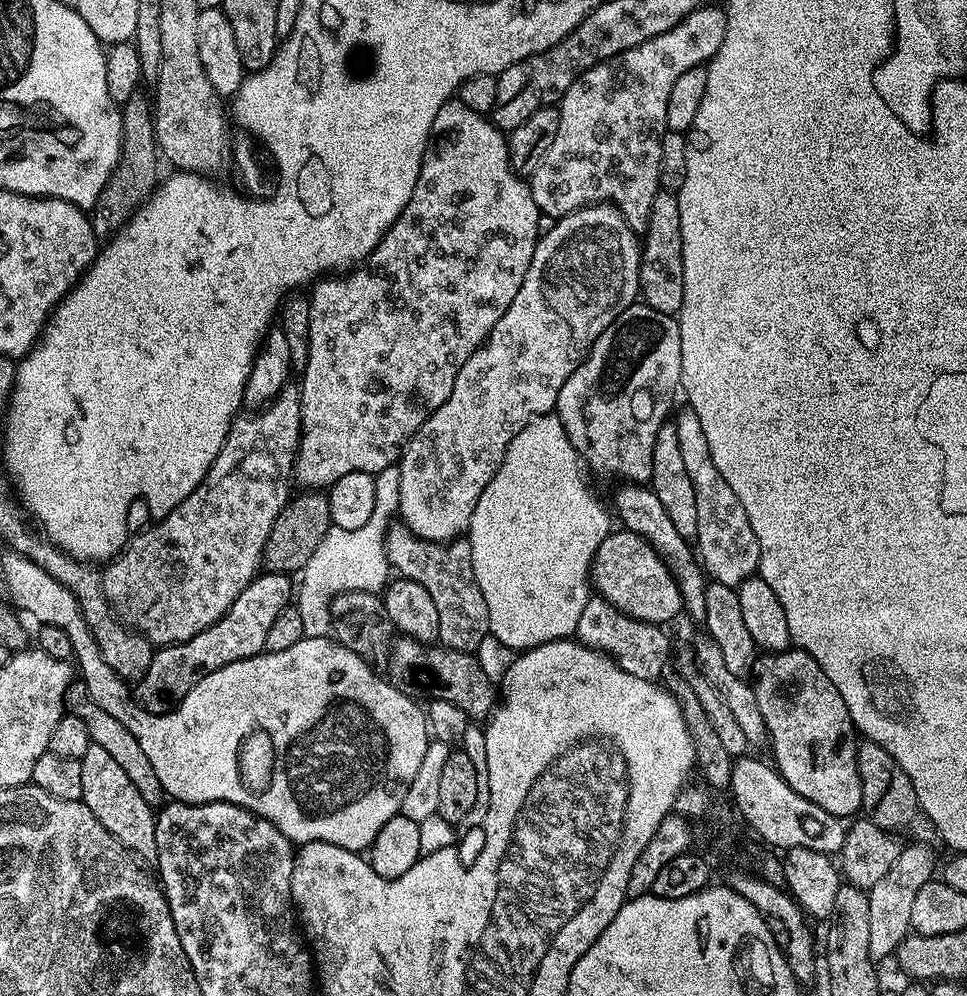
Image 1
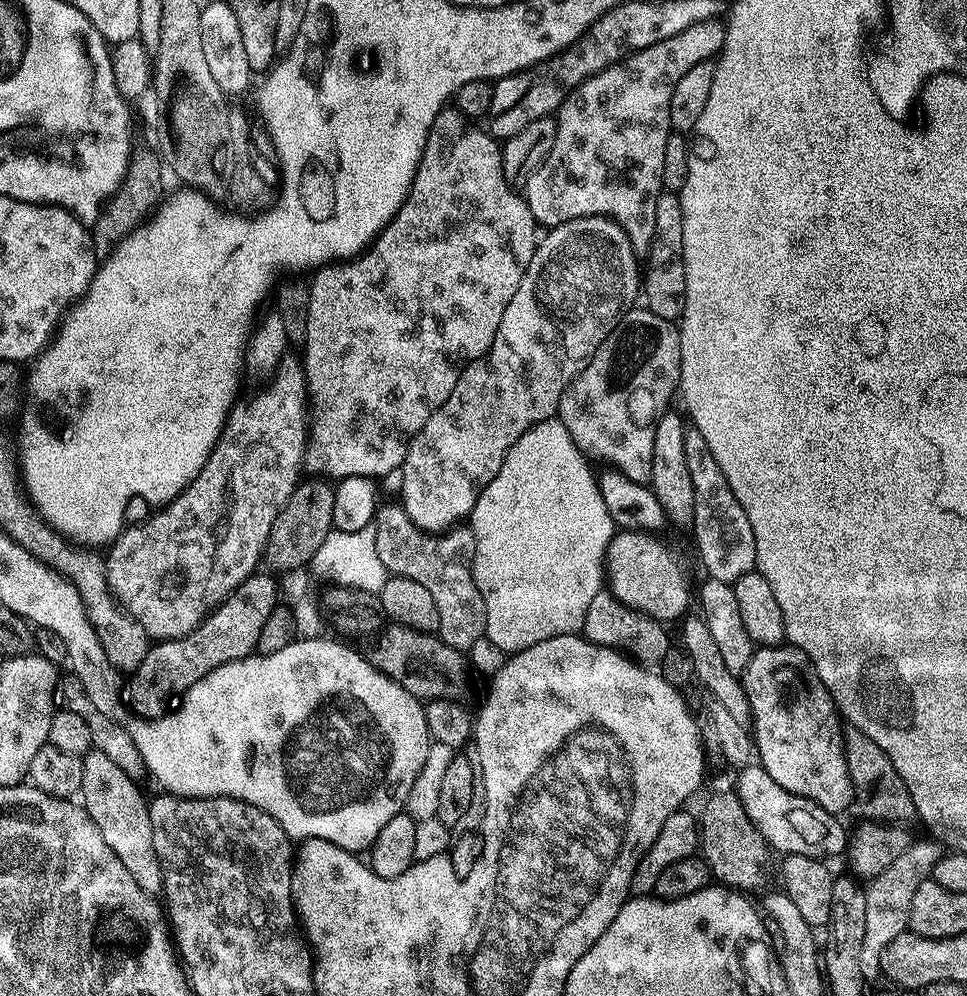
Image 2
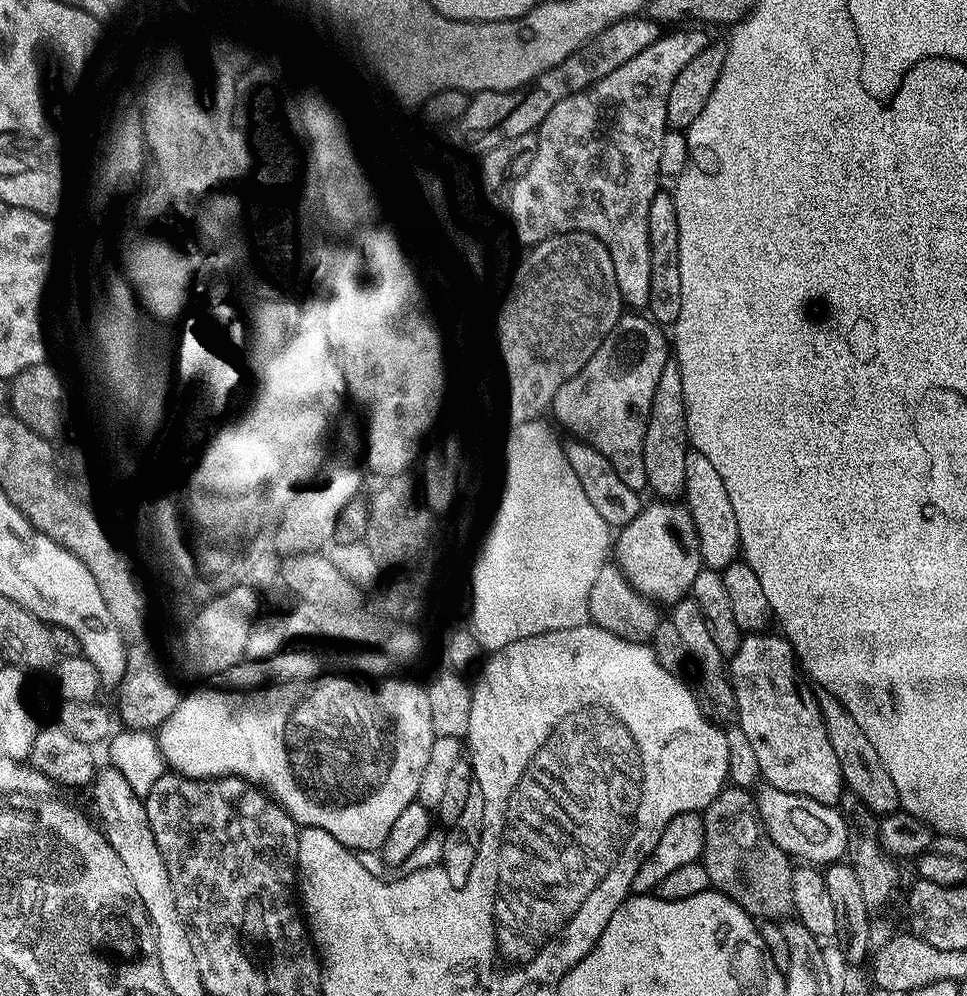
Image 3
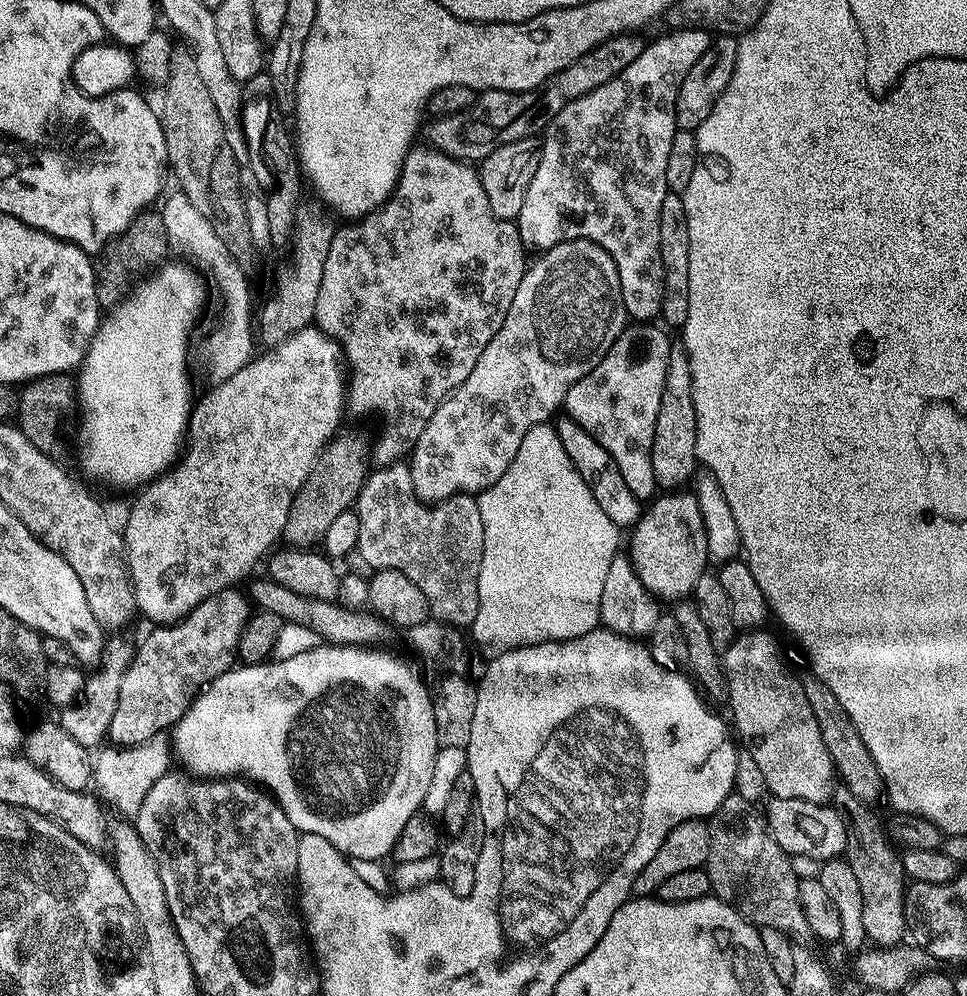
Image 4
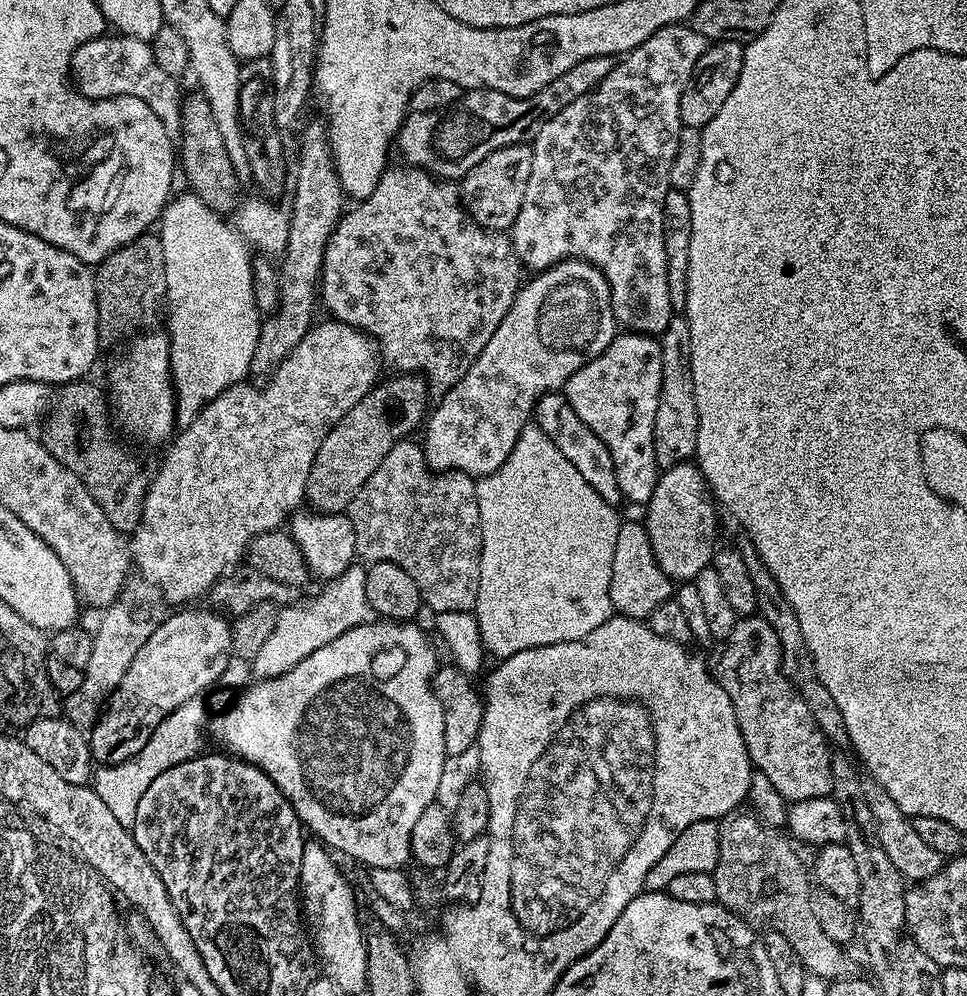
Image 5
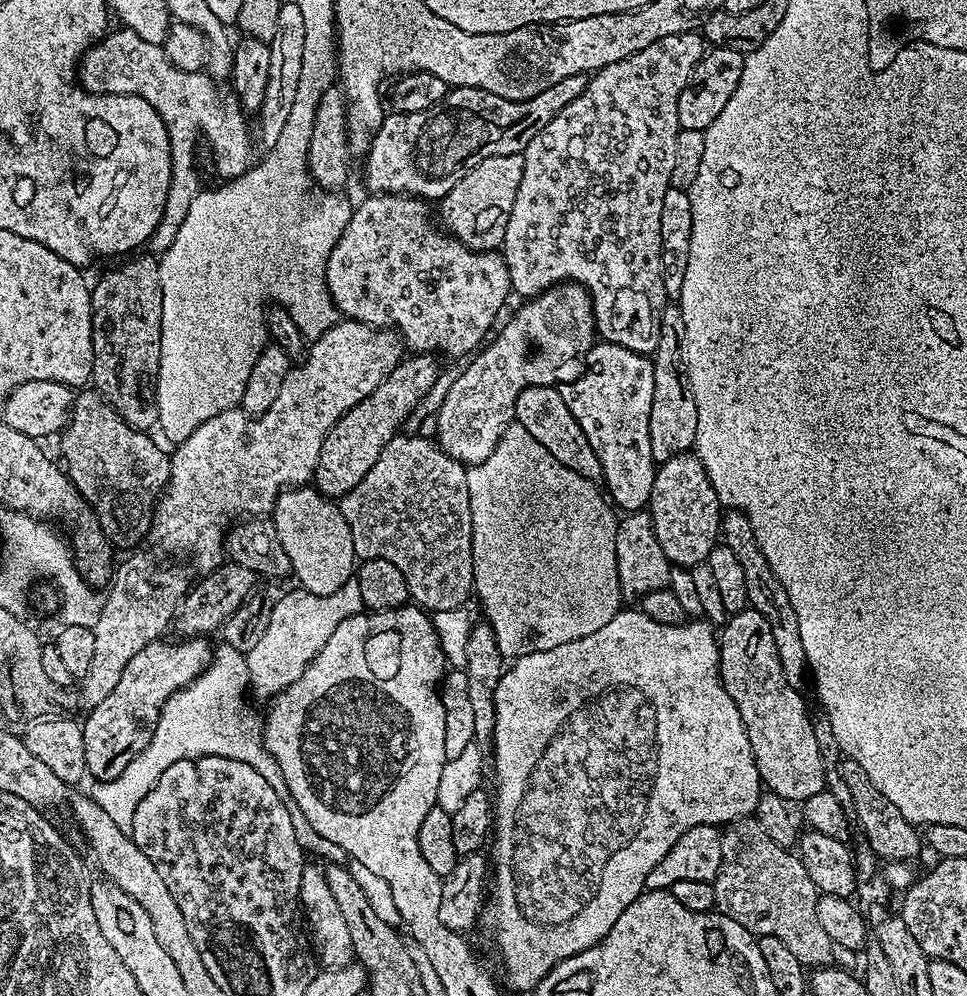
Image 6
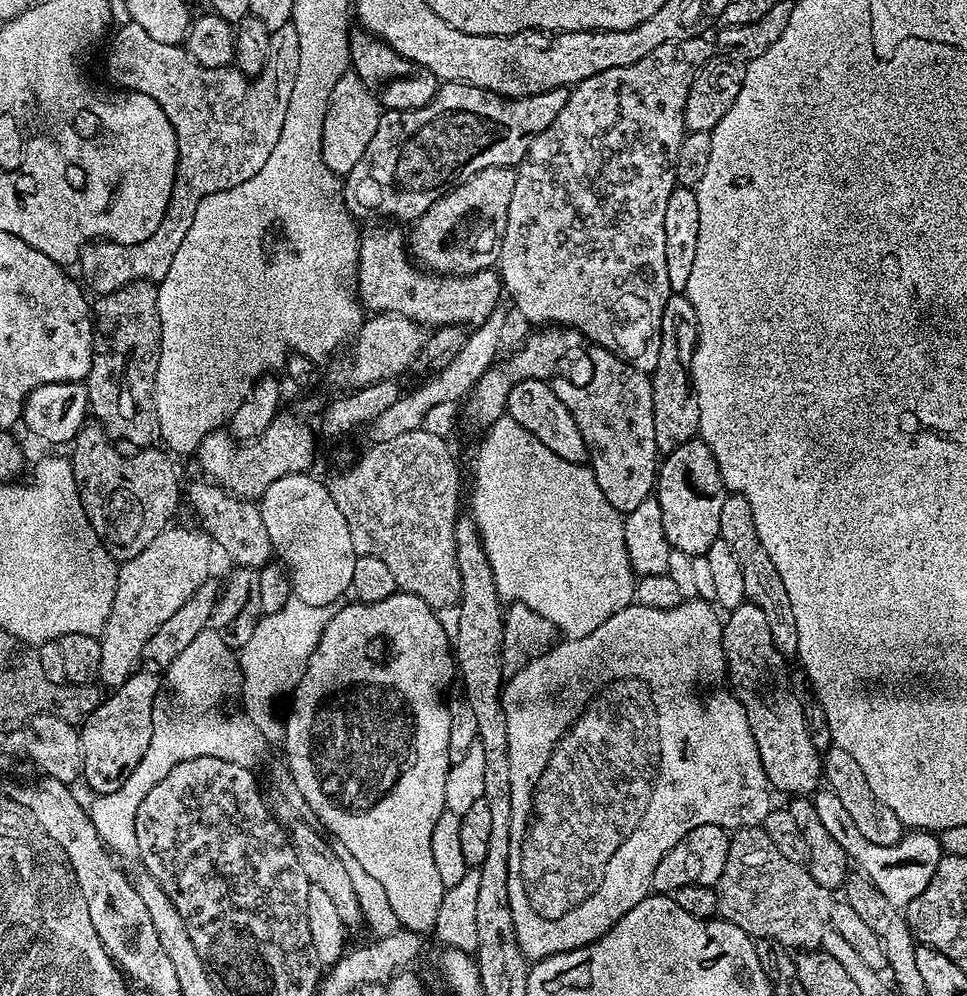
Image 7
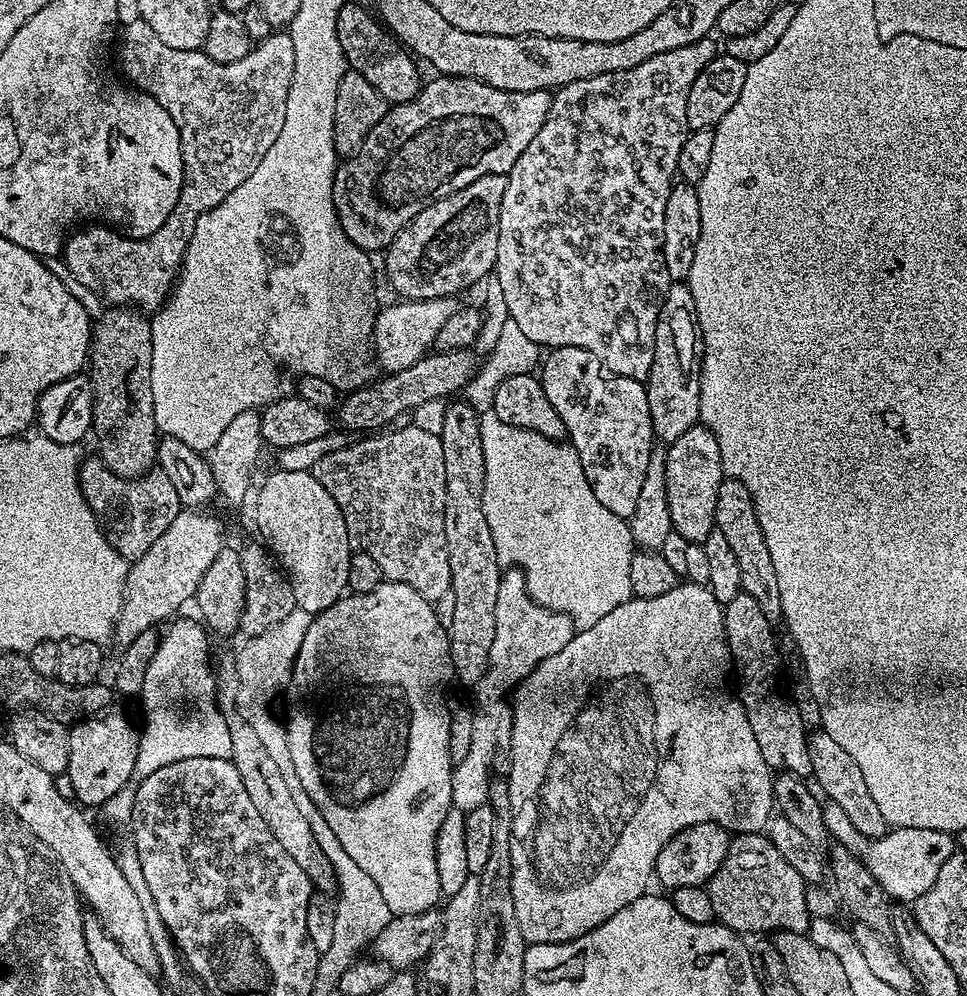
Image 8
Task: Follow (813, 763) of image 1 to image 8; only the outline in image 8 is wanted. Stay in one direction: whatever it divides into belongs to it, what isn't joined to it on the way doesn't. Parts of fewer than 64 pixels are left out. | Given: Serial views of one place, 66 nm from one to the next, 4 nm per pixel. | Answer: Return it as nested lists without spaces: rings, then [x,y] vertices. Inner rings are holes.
[[[743,590],[730,598],[723,609],[724,633],[728,639],[730,664],[734,669],[734,684],[738,689],[740,705],[746,710],[750,730],[754,730],[758,750],[762,750],[762,758],[766,758],[769,768],[777,773],[807,777],[812,771],[808,749],[809,733],[804,728],[789,693],[783,687],[780,689],[782,652],[780,656],[776,649],[776,636],[772,633],[775,632],[774,626],[766,618],[766,614],[762,614],[758,602],[754,602],[754,598],[750,598],[750,594]]]

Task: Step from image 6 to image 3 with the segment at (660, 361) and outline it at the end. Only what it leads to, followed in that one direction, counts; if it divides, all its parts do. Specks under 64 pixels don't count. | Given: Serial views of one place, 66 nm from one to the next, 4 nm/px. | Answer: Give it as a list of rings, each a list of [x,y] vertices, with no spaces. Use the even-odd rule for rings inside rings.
[[[669,366],[665,368],[656,391],[656,401],[652,403],[652,416],[648,420],[648,434],[644,443],[644,457],[646,458],[646,474],[651,491],[657,492],[660,498],[676,498],[685,491],[686,466],[688,465],[688,454],[690,441],[688,438],[688,412],[684,409],[684,386],[683,374],[679,367]]]

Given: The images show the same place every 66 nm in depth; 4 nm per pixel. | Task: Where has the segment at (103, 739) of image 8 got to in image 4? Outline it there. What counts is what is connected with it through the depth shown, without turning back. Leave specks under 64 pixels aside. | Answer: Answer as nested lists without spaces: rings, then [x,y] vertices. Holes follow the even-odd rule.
[[[235,587],[187,609],[177,624],[156,628],[130,656],[118,690],[118,706],[110,721],[108,740],[121,748],[145,744],[150,738],[176,726],[192,701],[238,660],[238,642],[250,615],[250,602]]]

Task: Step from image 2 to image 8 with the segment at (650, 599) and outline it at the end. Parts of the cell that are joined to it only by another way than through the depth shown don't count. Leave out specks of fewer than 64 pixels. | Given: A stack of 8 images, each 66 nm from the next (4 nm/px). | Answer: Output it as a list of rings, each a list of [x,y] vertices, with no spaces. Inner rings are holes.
[[[696,424],[682,438],[667,445],[666,496],[670,501],[670,522],[672,531],[682,534],[689,545],[699,545],[715,529],[718,490],[725,479],[718,438],[703,424]]]

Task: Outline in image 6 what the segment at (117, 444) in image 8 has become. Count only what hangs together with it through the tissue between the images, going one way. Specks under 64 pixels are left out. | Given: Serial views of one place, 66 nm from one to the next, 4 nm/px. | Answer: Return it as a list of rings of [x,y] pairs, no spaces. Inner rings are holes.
[[[144,254],[120,262],[125,264],[110,269],[97,284],[91,285],[94,346],[91,383],[131,428],[148,432],[157,427],[160,419],[154,381],[160,365],[162,282],[157,257],[140,255]]]

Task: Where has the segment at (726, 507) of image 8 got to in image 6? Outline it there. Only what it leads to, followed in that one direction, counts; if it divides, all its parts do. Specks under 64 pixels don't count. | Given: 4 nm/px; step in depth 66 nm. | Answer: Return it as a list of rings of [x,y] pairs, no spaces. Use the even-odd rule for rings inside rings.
[[[735,510],[725,511],[720,522],[720,534],[722,543],[734,550],[734,555],[742,566],[749,605],[758,610],[758,614],[762,614],[762,618],[766,618],[766,623],[770,625],[770,634],[774,634],[774,646],[778,646],[778,662],[782,666],[782,674],[786,674],[786,682],[790,682],[790,686],[803,689],[804,676],[806,680],[810,669],[806,650],[802,647],[802,633],[798,630],[798,614],[794,614],[790,597],[786,595],[786,590],[782,590],[782,582],[778,582],[774,570],[770,570],[766,554],[762,554],[762,546],[758,546],[758,538],[754,538],[754,526],[750,526],[750,518]]]

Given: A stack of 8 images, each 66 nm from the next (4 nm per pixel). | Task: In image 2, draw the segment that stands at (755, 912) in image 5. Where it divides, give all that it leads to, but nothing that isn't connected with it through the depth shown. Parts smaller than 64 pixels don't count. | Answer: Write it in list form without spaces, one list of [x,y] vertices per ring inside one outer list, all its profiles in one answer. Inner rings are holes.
[[[735,791],[720,792],[704,804],[704,813],[699,813],[700,847],[702,858],[708,863],[713,881],[725,888],[735,888],[738,892],[753,894],[768,884],[768,875],[774,872],[773,849],[768,847],[762,834],[750,822],[750,814]]]

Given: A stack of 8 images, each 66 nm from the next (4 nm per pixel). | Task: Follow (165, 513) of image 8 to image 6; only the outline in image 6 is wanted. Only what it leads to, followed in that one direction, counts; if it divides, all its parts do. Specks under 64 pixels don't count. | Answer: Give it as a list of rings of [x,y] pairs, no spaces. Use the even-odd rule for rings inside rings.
[[[92,388],[79,391],[74,398],[71,418],[60,434],[60,452],[68,479],[78,490],[81,499],[94,510],[97,527],[104,532],[105,539],[120,548],[132,550],[143,537],[151,533],[152,512],[156,501],[169,482],[172,465],[169,451],[160,448],[148,432],[131,428],[123,418],[109,406],[109,402]]]

